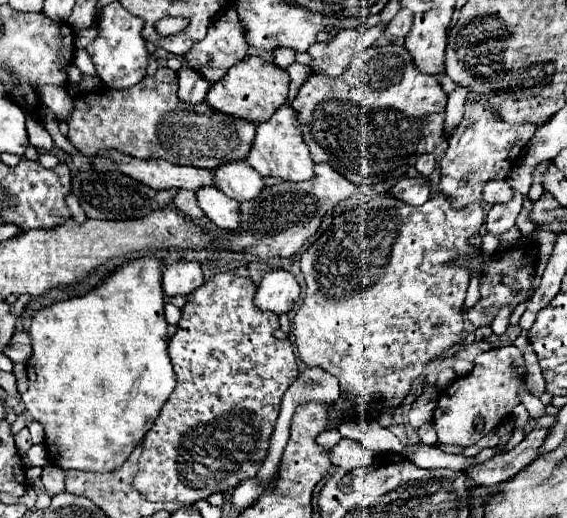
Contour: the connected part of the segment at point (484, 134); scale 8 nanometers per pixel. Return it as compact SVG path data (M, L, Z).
M468 92L462 122L450 132L450 146L440 160L440 194L448 198L454 210L460 210L468 202L482 202L482 186L486 186L490 180L506 180L510 176L536 128L538 126L534 126L534 122L504 122L498 110L494 110L486 98L480 98L476 92Z

